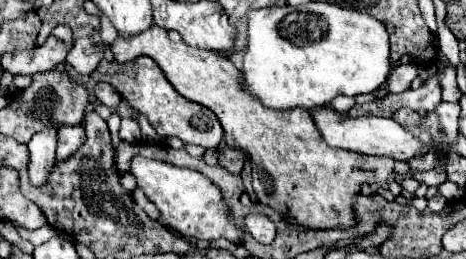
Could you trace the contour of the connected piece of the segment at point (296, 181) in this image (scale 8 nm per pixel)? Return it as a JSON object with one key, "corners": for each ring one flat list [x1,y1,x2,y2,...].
{"corners":[[153,24,145,32,133,34,129,38,123,38,121,34,117,40,111,44,111,50,115,54,117,62,129,62,137,56,149,56,153,58,171,86,185,96,191,102,197,102,209,110,215,112,219,118,225,140,231,148,243,148,247,156,251,156,251,166,253,166,253,188,259,196,259,202,283,212,283,206,287,208,289,218,293,218,297,224,305,224,309,228,353,228,355,226,355,216,351,208,353,194,359,192,361,184,373,184,373,182,387,182,387,178,393,174,393,162,391,158,367,158,363,154,331,148,323,136,319,134,313,116,309,110,271,110,263,106,255,96,243,92,239,86,239,70,233,66,233,62,227,56,221,56,219,52,213,50,203,50,189,46,185,42,171,42,167,36,165,28,159,28]]}

